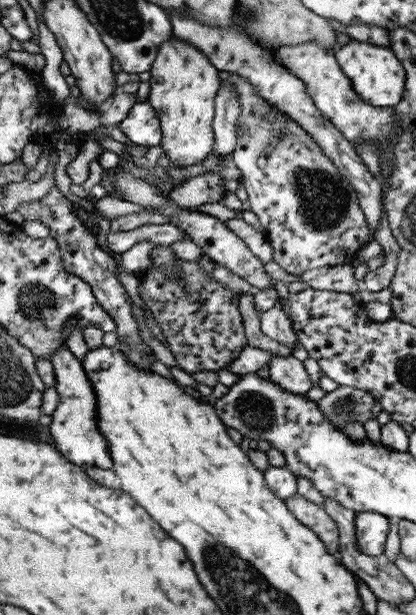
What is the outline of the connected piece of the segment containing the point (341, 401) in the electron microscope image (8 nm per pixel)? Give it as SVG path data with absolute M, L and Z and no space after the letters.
M345 385L325 393L318 403L324 410L326 420L342 431L346 420L353 419L363 424L366 420L374 419L382 409L367 391Z

